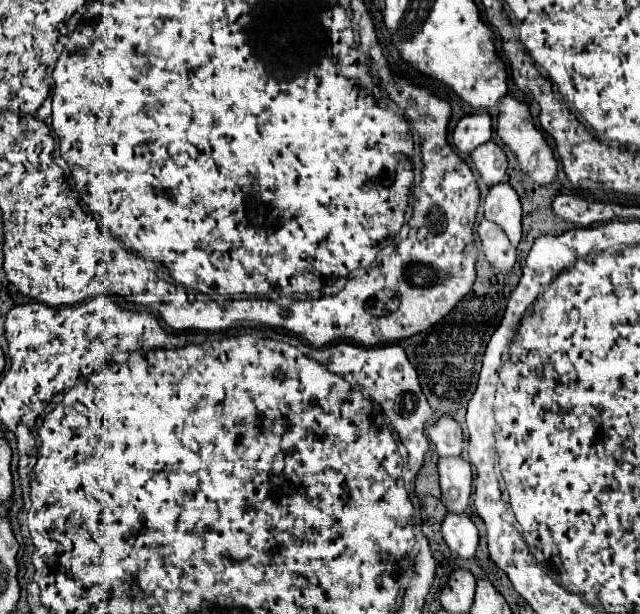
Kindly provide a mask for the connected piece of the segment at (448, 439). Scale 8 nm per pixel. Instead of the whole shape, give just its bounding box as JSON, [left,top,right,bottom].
[428,414,462,456]

